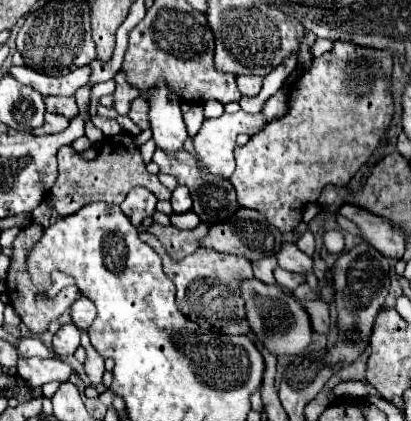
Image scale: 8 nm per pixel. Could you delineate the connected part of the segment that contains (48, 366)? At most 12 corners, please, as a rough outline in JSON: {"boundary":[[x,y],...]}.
{"boundary":[[18,357],[18,375],[30,387],[68,381],[60,359]]}

